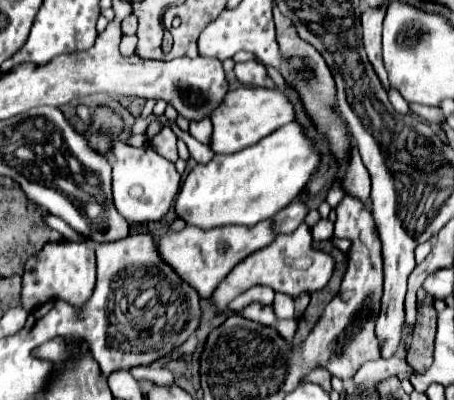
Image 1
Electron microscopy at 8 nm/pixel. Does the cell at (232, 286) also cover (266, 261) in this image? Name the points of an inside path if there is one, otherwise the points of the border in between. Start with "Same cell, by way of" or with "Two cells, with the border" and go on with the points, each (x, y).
Same cell, by way of (242, 282)

